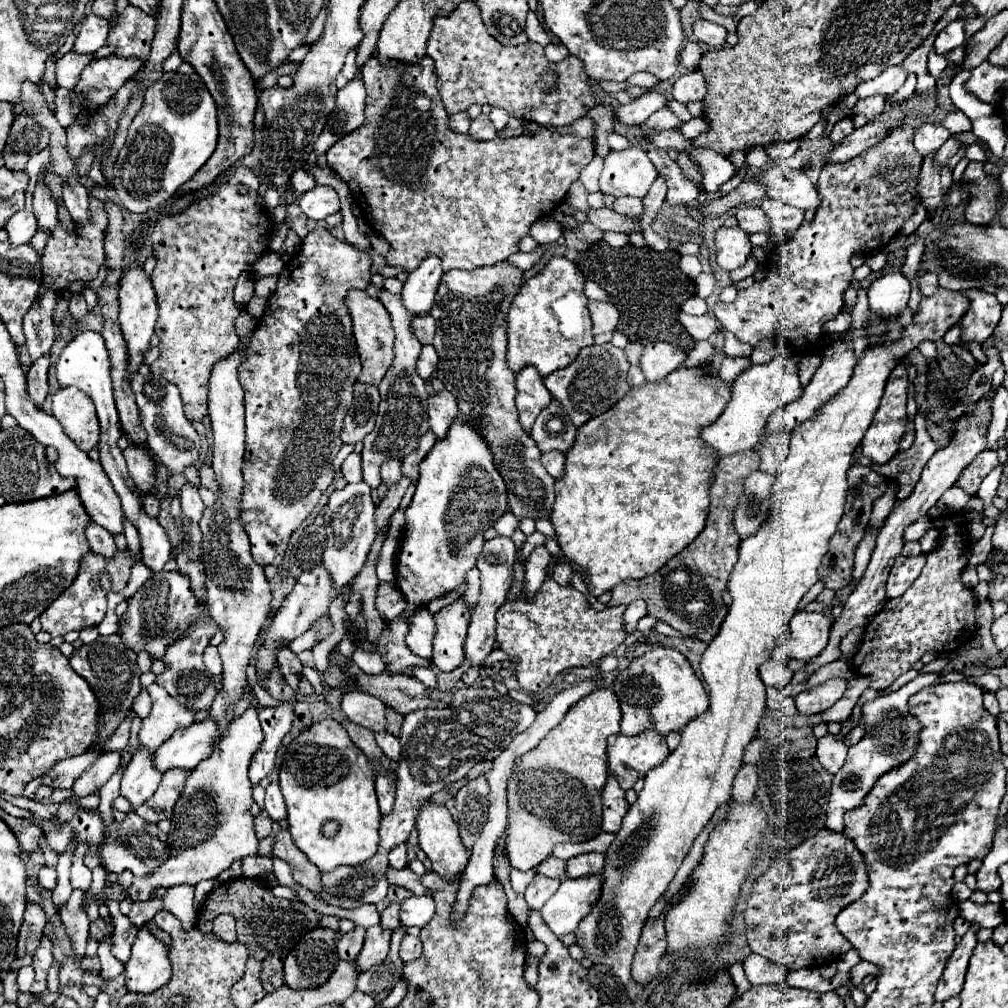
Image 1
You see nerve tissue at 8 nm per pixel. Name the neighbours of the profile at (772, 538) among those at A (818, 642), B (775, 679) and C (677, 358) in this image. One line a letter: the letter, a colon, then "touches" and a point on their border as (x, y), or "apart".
A: touches (790, 619)
B: touches (758, 671)
C: apart

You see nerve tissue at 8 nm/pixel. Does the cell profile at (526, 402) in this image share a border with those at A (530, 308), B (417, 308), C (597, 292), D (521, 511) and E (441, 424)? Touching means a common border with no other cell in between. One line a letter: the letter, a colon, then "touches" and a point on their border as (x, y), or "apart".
A: touches (533, 366)
B: apart
C: apart
D: touches (516, 406)
E: apart

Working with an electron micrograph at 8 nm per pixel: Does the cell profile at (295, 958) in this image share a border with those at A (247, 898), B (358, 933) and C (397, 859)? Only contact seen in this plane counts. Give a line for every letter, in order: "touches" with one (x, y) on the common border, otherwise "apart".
A: touches (297, 942)
B: touches (335, 948)
C: apart

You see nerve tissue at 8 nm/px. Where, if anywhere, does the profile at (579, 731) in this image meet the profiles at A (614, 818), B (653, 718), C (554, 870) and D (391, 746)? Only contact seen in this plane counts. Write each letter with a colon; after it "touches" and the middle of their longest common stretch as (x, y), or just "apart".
A: touches (601, 801)
B: touches (619, 706)
C: touches (542, 860)
D: apart

